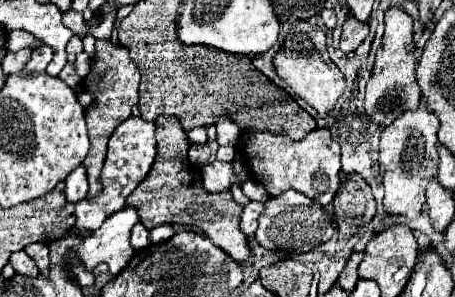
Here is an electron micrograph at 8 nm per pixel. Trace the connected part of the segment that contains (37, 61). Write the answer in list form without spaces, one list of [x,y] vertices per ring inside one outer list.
[[[48,46],[36,48],[36,50],[32,52],[28,64],[24,64],[24,68],[20,70],[20,74],[22,74],[22,76],[28,76],[28,74],[32,74],[32,72],[46,72],[46,66],[48,66],[48,62],[52,60],[52,54],[54,54],[54,50],[48,48]]]

